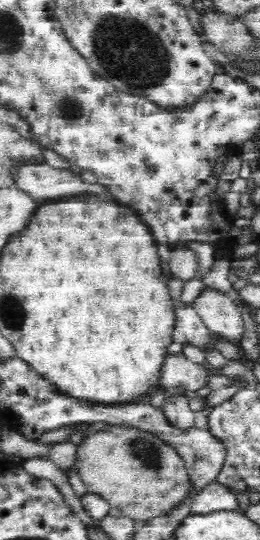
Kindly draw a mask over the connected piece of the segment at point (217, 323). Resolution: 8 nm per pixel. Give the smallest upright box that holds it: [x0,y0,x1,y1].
[193,288,244,345]

